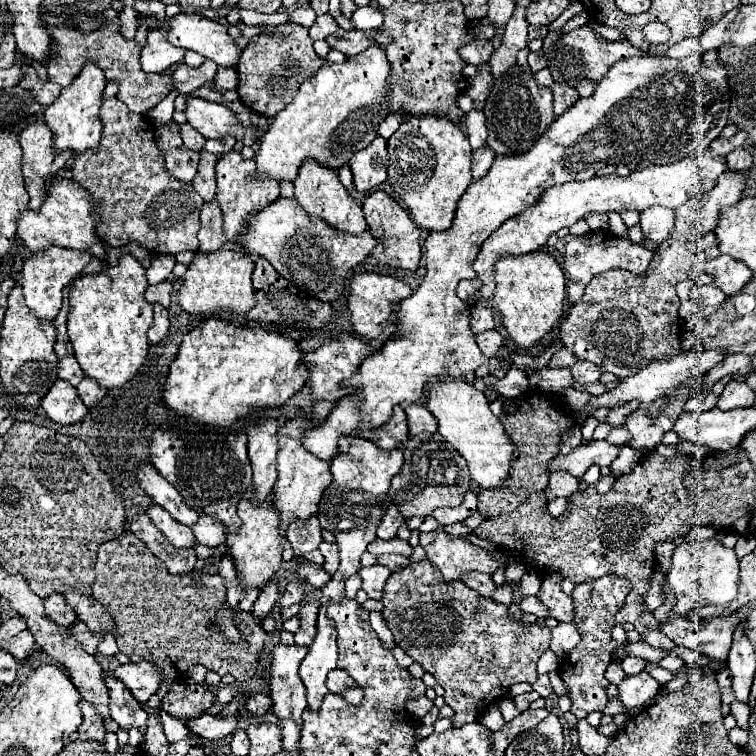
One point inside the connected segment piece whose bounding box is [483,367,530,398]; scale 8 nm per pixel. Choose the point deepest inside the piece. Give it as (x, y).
(514, 383)

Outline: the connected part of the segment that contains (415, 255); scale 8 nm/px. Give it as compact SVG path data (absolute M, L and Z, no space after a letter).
M373 192L365 198L363 202L363 212L365 220L369 224L369 230L377 238L377 246L373 248L373 256L381 264L389 264L393 268L403 268L403 270L417 270L419 260L421 260L421 246L419 246L419 228L417 224L409 218L409 214L385 192Z

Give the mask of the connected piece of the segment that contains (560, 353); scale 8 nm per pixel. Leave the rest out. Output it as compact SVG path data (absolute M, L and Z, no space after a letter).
M561 348L553 354L551 362L547 364L547 368L563 368L563 366L573 366L577 362L577 358L567 350L567 348Z

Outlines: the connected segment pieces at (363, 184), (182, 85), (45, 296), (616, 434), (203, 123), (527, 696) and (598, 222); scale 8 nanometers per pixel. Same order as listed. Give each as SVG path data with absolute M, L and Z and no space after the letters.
M377 136L367 148L355 152L355 156L349 160L355 190L367 192L387 182L387 164L387 140Z
M205 60L199 68L191 68L187 64L179 64L173 72L173 88L179 90L181 94L191 94L193 90L197 90L199 86L203 86L207 80L211 80L217 72L217 64Z
M51 246L45 248L43 254L33 254L25 266L23 266L23 296L25 296L25 304L31 308L31 312L37 318L45 318L45 320L53 320L57 316L57 312L61 310L61 300L63 300L63 288L73 282L75 276L79 276L83 272L83 268L89 264L91 260L91 252L79 252L79 250L67 250L67 248L59 248L59 246Z
M619 426L619 428L613 428L611 432L609 432L609 436L607 436L607 440L611 442L611 444L629 444L631 442L631 434L623 428L623 426Z
M189 96L185 106L185 116L187 116L187 122L205 138L223 138L231 134L237 140L243 140L245 130L241 122L223 104Z
M535 691L520 694L514 698L517 709L520 712L527 710L532 702L540 698L539 694Z
M589 214L585 218L585 222L589 224L591 230L607 230L609 222L607 222L607 214Z

